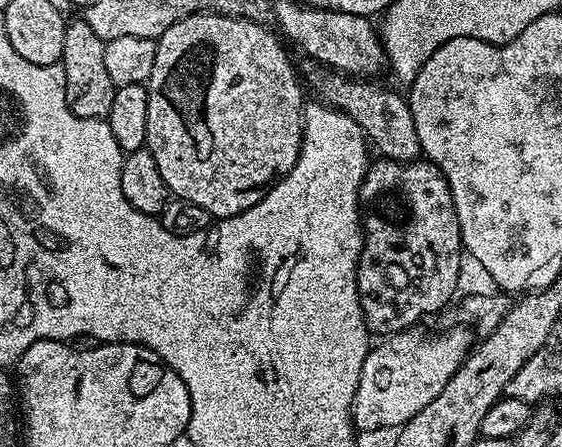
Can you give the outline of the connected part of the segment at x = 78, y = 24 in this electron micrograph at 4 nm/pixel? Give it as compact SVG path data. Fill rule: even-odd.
M84 17L70 18L65 24L63 33L63 57L60 64L65 71L65 100L75 113L75 117L87 117L88 119L105 119L111 109L111 101L115 101L117 88L114 87L111 77L107 77L107 64L103 61L106 40L95 37L95 29L87 25Z

